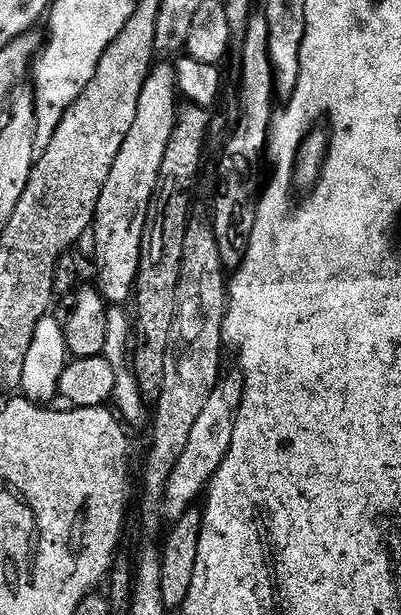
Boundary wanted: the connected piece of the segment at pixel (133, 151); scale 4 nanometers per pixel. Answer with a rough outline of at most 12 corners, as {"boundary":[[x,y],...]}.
{"boundary":[[156,64],[97,203],[103,300],[133,297],[145,218],[177,112]]}

